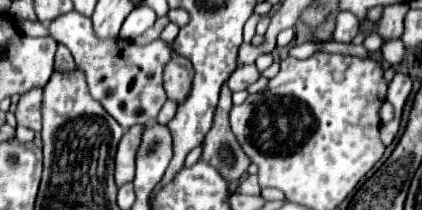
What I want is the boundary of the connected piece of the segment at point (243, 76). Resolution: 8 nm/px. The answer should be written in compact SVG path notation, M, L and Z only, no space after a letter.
M240 65L236 67L236 71L228 77L226 85L230 87L230 91L240 91L246 89L250 83L254 83L260 77L260 71L256 69L256 65Z

